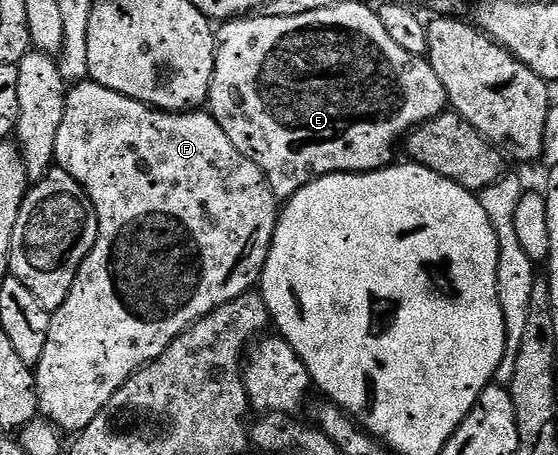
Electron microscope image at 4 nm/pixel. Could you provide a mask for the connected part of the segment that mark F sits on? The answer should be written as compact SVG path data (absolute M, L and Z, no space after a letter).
M90 79L76 84L67 94L65 119L61 119L61 127L57 127L55 165L73 175L73 179L77 179L79 186L87 192L99 224L97 243L93 243L93 251L89 251L85 263L81 263L77 279L73 279L69 299L65 299L65 303L61 303L61 307L51 313L45 351L41 355L39 364L34 366L40 414L53 422L56 429L64 434L75 435L85 427L89 427L93 419L97 419L101 407L105 407L105 403L113 399L115 392L138 369L144 369L150 361L156 361L186 329L196 325L217 307L252 292L260 284L263 268L271 250L271 240L279 222L281 201L269 187L261 167L257 167L253 159L245 159L245 155L241 155L241 151L233 147L229 135L225 135L225 131L210 112L166 113L164 109L154 109L152 105L146 105L137 99L129 99L117 91L109 91L109 87L101 87Z

